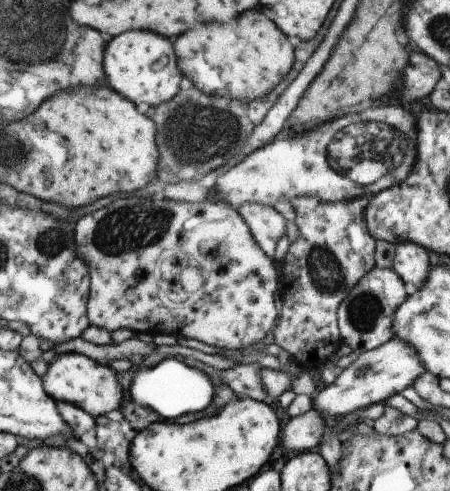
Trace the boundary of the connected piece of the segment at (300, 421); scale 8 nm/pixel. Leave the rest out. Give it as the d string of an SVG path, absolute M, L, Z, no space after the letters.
M314 408L304 414L290 417L282 426L279 444L286 452L302 452L314 448L322 442L329 422Z

